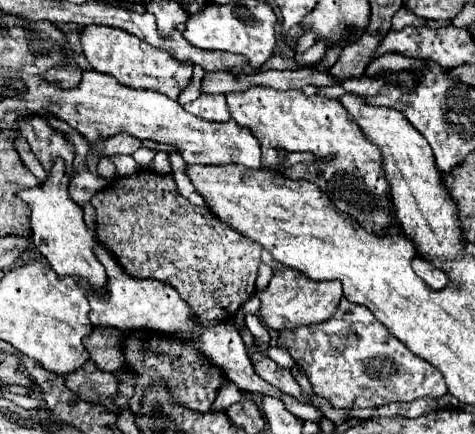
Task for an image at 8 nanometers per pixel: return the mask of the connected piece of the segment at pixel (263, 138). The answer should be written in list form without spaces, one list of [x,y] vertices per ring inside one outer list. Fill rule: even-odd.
[[[251,86],[245,92],[229,92],[225,96],[231,118],[241,126],[251,128],[259,138],[265,168],[277,170],[293,180],[313,180],[341,212],[353,216],[353,220],[367,228],[367,232],[375,232],[377,236],[385,234],[385,228],[391,224],[391,208],[389,184],[385,184],[385,176],[381,172],[381,152],[377,152],[377,148],[367,142],[361,128],[353,122],[339,100],[319,94],[307,96],[295,88],[279,92],[267,86]],[[279,148],[307,150],[317,158],[333,156],[333,160],[329,164],[317,162],[297,164],[295,168],[281,168],[283,158],[277,152]]]

